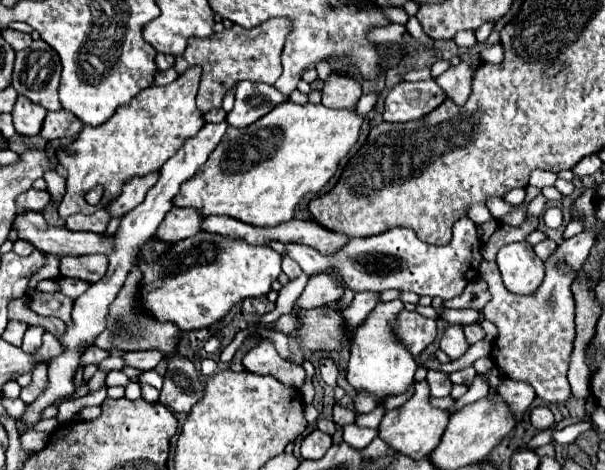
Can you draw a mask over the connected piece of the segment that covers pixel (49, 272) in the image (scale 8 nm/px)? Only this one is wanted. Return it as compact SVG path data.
M47 254L47 266L43 266L43 270L35 278L31 278L29 290L33 290L37 286L37 282L41 282L41 280L53 280L59 276L59 258L61 256L57 256L57 254Z

